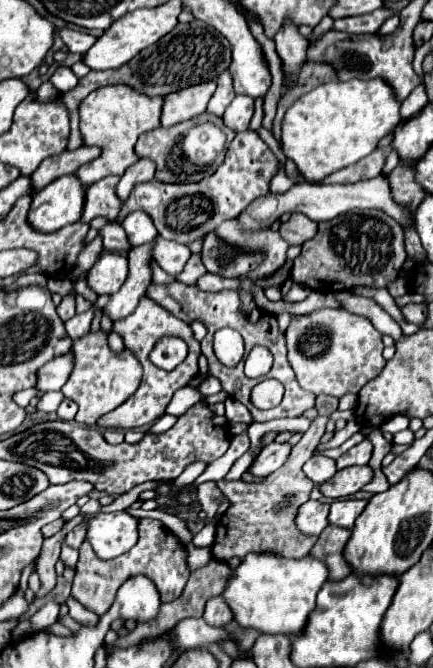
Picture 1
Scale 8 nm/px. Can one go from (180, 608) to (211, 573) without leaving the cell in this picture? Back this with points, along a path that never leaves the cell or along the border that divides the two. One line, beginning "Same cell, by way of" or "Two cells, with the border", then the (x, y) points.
Same cell, by way of (192, 587)

